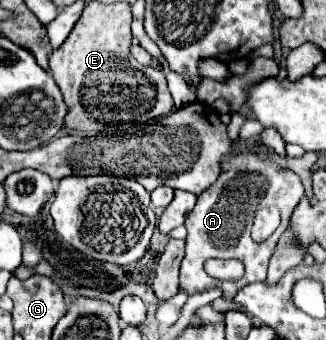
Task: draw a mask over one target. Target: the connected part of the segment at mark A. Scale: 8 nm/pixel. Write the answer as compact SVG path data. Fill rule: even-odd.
M255 143L249 151L233 155L221 163L221 175L215 185L205 189L197 195L197 203L189 217L185 219L187 227L187 255L181 263L181 287L193 295L211 287L223 289L223 299L233 299L235 293L245 287L247 283L265 281L267 277L267 265L273 255L275 243L279 235L289 227L289 217L297 203L303 197L303 185L301 179L277 165L275 161L265 159L269 153L269 147ZM265 205L279 205L281 209L281 225L263 243L255 243L251 239L251 227L253 227L253 209L261 209ZM207 259L239 259L245 265L245 275L239 281L219 281L205 273L203 265Z

